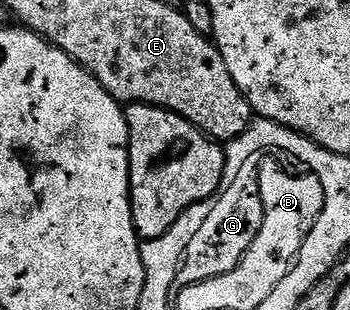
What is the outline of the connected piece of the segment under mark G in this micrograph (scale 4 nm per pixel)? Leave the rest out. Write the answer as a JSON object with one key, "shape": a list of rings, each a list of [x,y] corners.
{"shape":[[[265,148],[253,152],[244,165],[241,165],[237,173],[230,178],[215,197],[210,218],[202,222],[202,230],[194,234],[187,247],[184,259],[181,261],[176,278],[172,282],[172,292],[182,291],[186,286],[200,284],[210,277],[220,277],[235,268],[246,250],[258,238],[258,230],[262,230],[262,218],[264,207],[262,206],[262,194],[260,193],[260,164],[269,155]]]}

